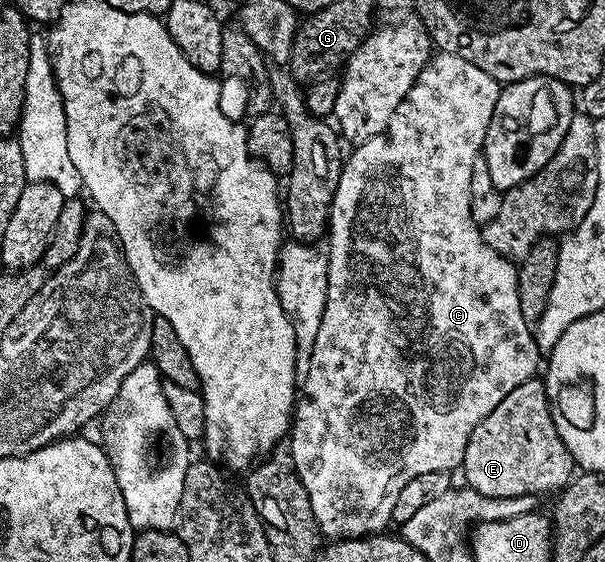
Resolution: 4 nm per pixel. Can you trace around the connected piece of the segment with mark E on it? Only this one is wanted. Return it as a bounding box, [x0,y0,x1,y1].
[460,377,576,498]

